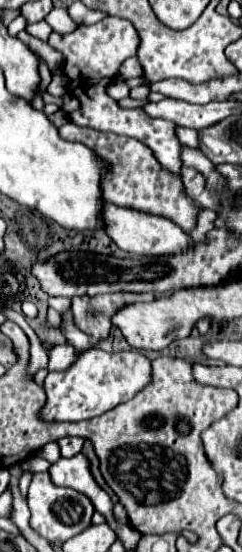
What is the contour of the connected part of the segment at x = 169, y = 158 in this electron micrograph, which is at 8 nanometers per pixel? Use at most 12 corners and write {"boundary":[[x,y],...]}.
{"boundary":[[119,17],[51,33],[65,55],[71,121],[145,141],[181,171],[175,123],[121,109],[105,87],[137,51]]}

